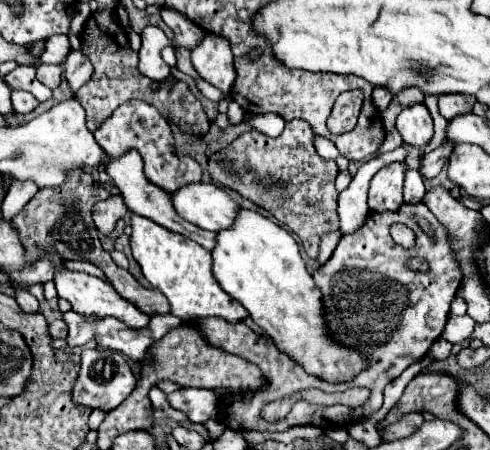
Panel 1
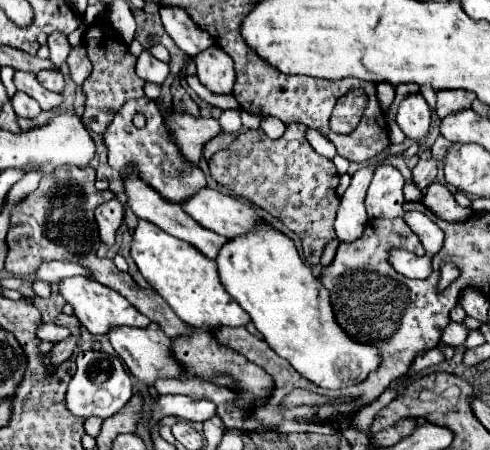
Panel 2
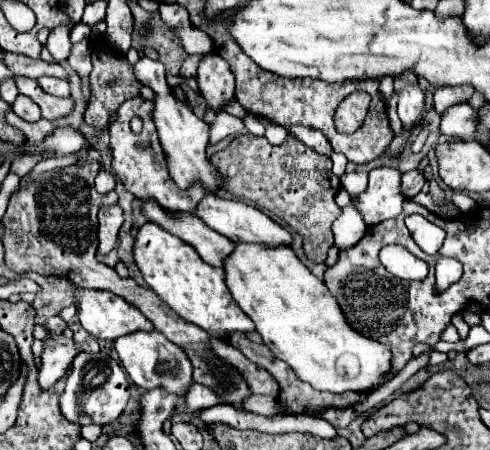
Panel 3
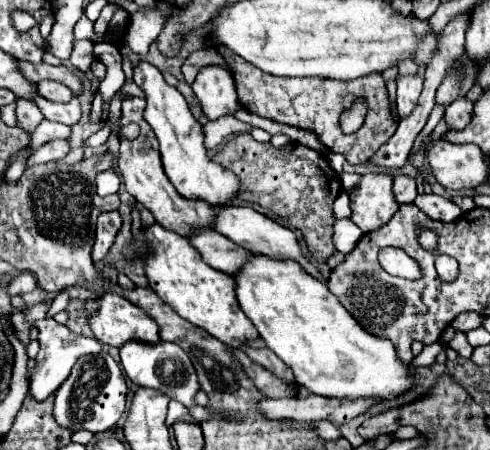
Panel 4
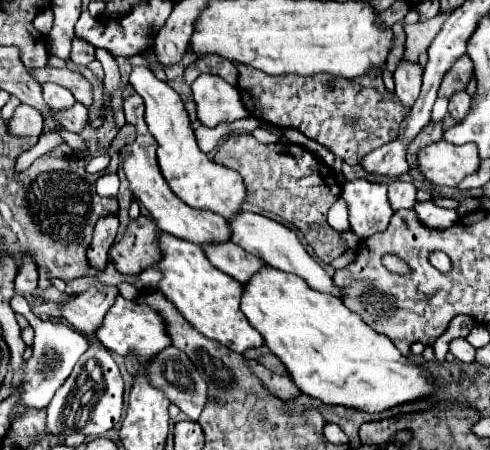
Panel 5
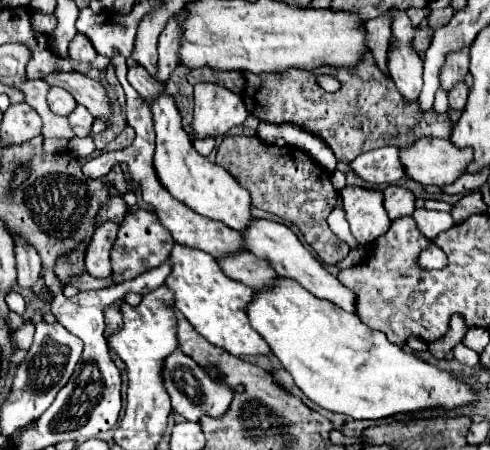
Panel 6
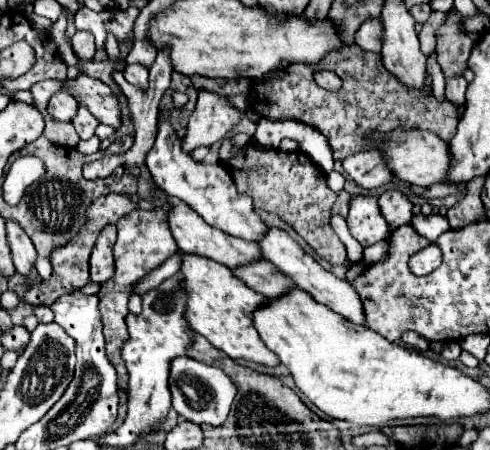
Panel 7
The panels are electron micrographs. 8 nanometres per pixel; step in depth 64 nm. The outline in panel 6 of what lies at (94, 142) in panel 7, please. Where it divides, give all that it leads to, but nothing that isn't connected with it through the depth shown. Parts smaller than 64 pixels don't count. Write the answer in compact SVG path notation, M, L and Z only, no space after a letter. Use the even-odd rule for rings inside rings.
M72 138L70 142L68 142L68 150L72 150L72 152L76 152L78 156L82 156L82 158L86 158L86 156L90 156L92 152L94 152L94 142L92 142L92 138Z

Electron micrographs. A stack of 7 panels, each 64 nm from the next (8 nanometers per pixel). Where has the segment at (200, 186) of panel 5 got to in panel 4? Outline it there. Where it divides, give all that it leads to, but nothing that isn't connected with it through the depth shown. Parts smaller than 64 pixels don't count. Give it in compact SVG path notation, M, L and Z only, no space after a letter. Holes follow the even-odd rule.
M140 62L134 68L134 82L146 92L148 106L144 118L160 142L164 172L174 188L186 198L202 198L212 206L228 204L228 200L238 192L238 178L232 176L232 172L224 170L220 164L210 162L206 156L202 124L192 116L184 96L176 88L168 86L162 78L162 72L150 62Z

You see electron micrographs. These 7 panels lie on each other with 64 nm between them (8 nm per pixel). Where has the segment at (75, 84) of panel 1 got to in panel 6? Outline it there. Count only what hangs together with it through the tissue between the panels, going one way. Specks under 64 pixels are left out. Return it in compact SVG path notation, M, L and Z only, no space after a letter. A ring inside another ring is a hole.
M76 34L72 38L72 44L70 44L70 60L74 60L74 62L94 62L96 56L98 56L98 52L92 48L92 42L86 36Z

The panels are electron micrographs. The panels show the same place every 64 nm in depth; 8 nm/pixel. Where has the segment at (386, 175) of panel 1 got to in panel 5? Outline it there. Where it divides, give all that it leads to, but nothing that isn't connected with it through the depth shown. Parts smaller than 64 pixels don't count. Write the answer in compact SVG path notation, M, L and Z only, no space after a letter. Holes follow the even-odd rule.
M352 180L342 188L342 198L350 208L350 228L360 240L384 230L392 218L388 204L388 184L370 180Z

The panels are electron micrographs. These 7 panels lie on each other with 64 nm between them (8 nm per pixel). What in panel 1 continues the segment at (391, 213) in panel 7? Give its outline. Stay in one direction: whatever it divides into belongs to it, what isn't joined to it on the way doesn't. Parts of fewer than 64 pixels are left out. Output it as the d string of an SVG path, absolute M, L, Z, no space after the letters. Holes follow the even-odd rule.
M446 140L446 144L442 144L440 148L436 148L436 150L428 152L428 154L424 154L422 168L420 168L422 176L434 178L434 176L444 168L444 164L448 162L448 156L452 154L452 148L454 148L454 146L456 146L456 144L454 144L452 140Z

